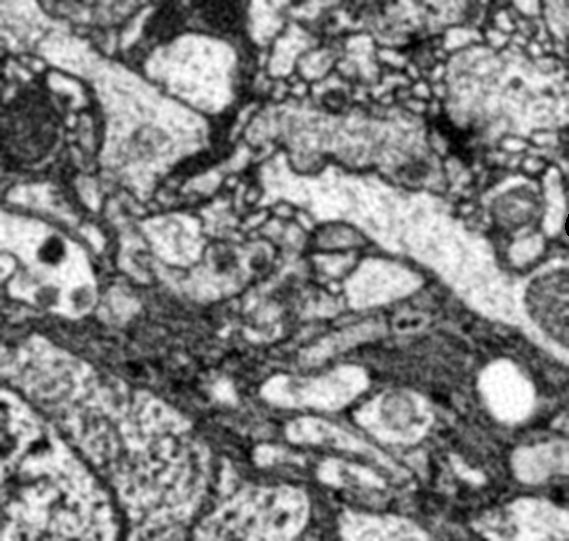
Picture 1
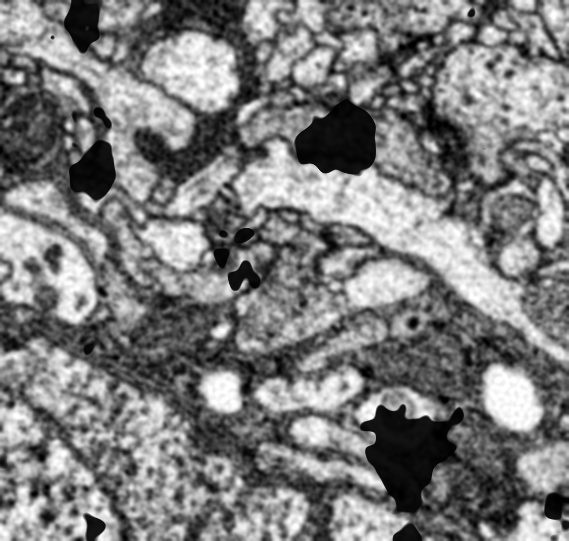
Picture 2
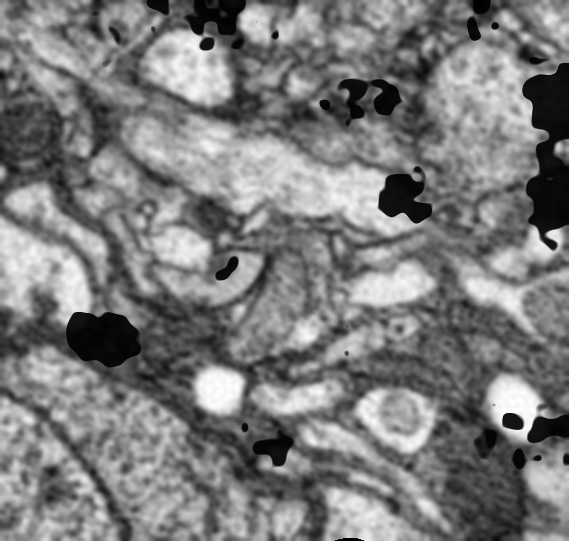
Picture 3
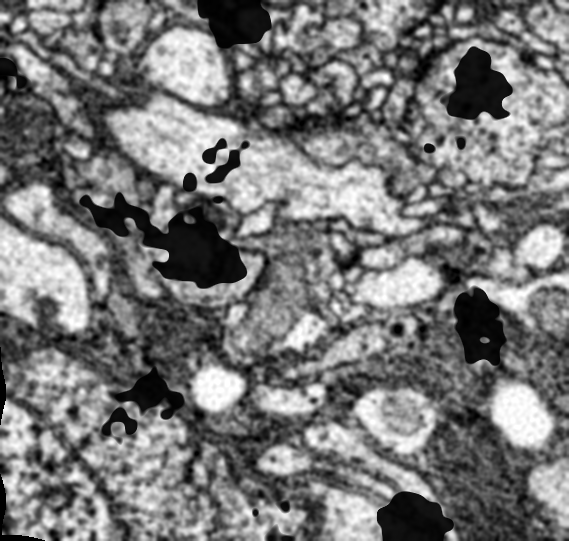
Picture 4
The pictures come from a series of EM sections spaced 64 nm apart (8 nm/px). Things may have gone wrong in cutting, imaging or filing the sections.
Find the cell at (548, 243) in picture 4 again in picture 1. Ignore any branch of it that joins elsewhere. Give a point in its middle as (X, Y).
(553, 223)

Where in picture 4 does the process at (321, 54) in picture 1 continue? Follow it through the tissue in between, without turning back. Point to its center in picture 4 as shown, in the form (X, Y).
(296, 91)

